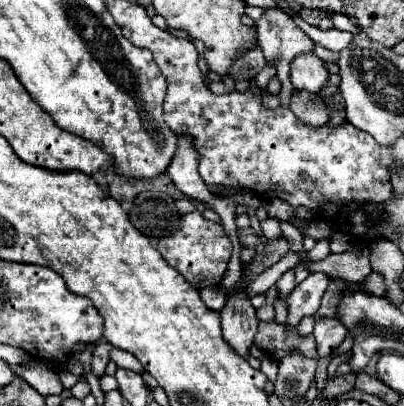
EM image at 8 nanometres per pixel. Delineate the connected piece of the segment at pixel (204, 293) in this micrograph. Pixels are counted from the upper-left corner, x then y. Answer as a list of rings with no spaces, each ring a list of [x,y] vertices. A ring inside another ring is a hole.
[[[215,286],[203,288],[203,290],[199,290],[199,294],[201,294],[201,300],[213,310],[219,310],[223,306],[223,302],[225,302],[225,294]]]

